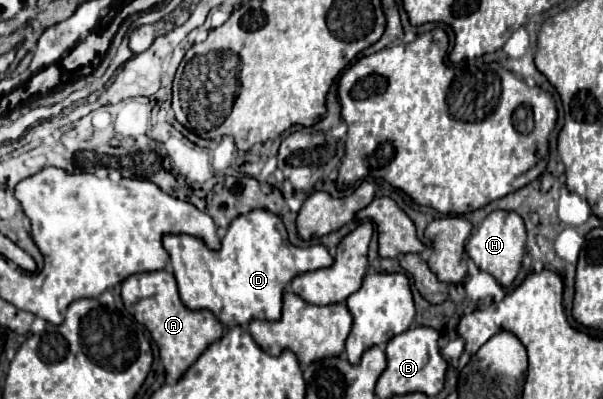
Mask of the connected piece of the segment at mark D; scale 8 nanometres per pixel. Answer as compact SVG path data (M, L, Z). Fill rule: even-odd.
M261 208L237 216L229 224L219 250L207 248L201 238L189 234L165 234L163 246L171 256L183 304L191 310L211 310L225 326L247 326L253 318L279 320L283 290L291 278L309 270L327 268L333 262L321 244L307 248L291 246L281 216Z

